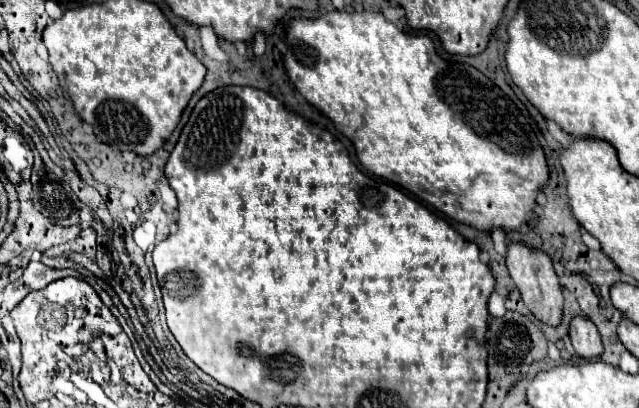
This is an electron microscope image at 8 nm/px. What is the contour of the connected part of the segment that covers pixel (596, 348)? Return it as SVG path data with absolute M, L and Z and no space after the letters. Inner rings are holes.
M577 316L571 320L571 326L569 326L569 338L573 342L573 348L575 352L581 356L581 358L597 358L603 354L603 342L601 342L601 336L595 328L595 324L591 324L589 318L585 316Z

